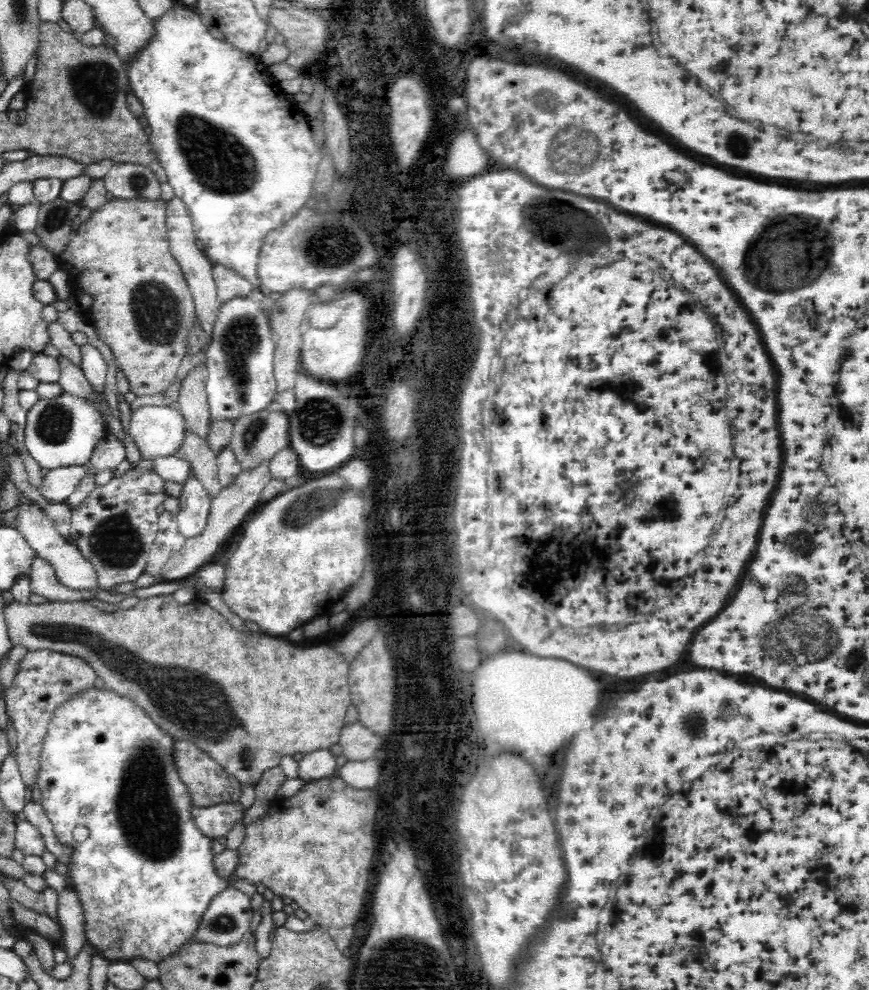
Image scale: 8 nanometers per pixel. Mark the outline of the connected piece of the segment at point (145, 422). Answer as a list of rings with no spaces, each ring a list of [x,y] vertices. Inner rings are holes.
[[[147,405],[137,408],[132,414],[129,423],[129,433],[132,442],[140,449],[141,458],[154,460],[175,455],[181,450],[182,442],[186,438],[186,423],[181,411],[176,406]]]

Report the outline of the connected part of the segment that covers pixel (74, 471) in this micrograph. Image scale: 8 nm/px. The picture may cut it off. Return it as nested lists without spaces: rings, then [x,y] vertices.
[[[86,465],[54,468],[47,472],[38,490],[50,502],[65,501],[80,484],[80,480],[86,476],[86,472],[88,472]]]

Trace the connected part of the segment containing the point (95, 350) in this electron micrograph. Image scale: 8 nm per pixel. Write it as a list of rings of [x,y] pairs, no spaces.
[[[89,341],[81,346],[81,360],[79,366],[87,383],[97,392],[103,394],[105,378],[107,377],[107,364],[102,350],[98,344]]]

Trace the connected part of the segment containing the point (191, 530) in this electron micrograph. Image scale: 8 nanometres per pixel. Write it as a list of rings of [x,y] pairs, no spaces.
[[[192,470],[189,474],[179,496],[180,511],[177,513],[179,531],[186,538],[201,534],[211,507],[211,496]]]

